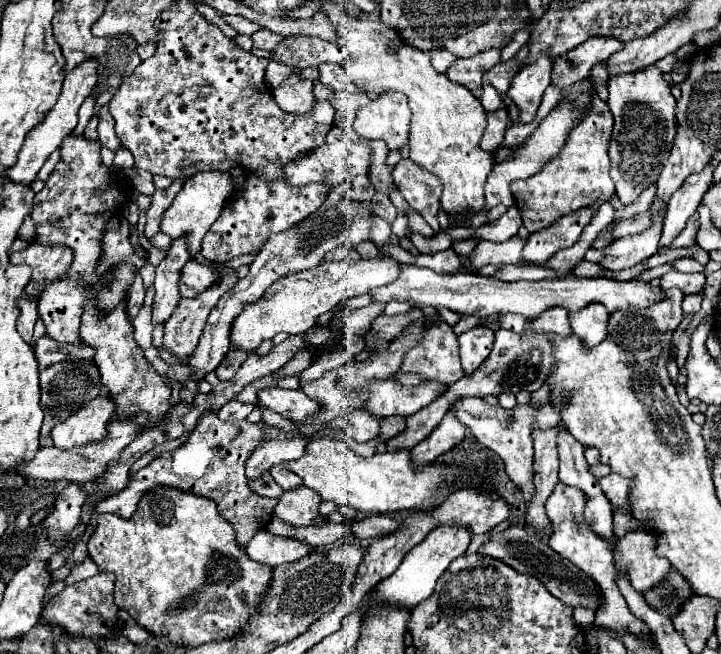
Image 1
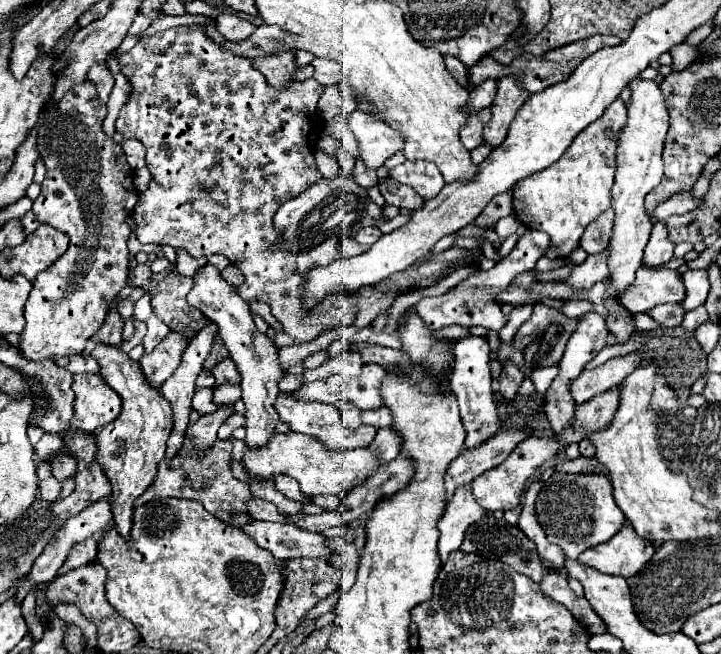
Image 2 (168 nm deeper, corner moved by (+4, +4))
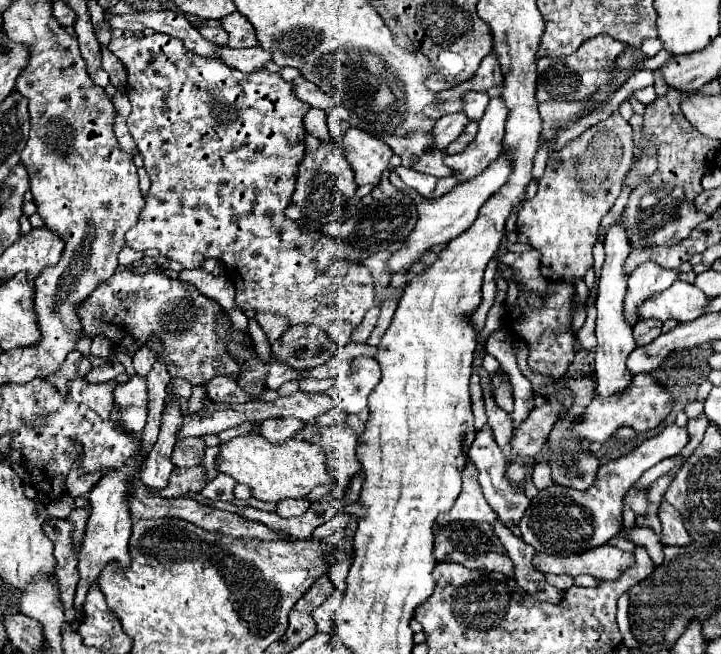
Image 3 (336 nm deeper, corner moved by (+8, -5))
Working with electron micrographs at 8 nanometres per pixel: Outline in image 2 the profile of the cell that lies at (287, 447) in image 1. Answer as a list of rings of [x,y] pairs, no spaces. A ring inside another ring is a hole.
[[[203,265],[201,271],[197,271],[197,275],[193,275],[193,289],[187,295],[187,303],[195,309],[199,309],[207,319],[215,321],[219,325],[219,337],[223,339],[231,359],[235,361],[243,381],[241,381],[241,389],[243,389],[243,403],[245,403],[245,429],[247,429],[247,437],[245,437],[245,445],[249,449],[263,449],[269,443],[269,437],[273,437],[275,425],[279,423],[279,415],[273,409],[273,401],[277,399],[277,381],[283,377],[283,371],[279,367],[279,359],[277,359],[277,347],[273,345],[273,341],[259,333],[253,317],[251,317],[251,309],[249,303],[243,301],[237,293],[237,289],[233,285],[229,285],[217,267],[213,265]]]

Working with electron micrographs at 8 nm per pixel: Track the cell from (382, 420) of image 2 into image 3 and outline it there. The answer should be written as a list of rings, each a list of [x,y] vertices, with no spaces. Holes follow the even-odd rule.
[[[363,410],[361,414],[349,414],[347,416],[347,426],[353,428],[355,434],[361,434],[365,430],[365,424],[367,424],[367,410]]]

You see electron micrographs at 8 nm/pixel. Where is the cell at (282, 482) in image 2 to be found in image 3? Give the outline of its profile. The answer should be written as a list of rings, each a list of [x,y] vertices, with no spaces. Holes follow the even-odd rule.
[[[285,498],[281,502],[277,502],[277,514],[281,518],[291,518],[291,516],[301,516],[305,514],[305,510],[309,510],[311,502],[305,498]]]

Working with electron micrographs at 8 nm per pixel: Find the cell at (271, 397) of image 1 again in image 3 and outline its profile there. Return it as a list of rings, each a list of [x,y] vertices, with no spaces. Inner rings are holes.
[[[309,424],[297,434],[297,440],[319,444],[325,452],[326,464],[333,474],[337,486],[331,492],[333,498],[341,498],[341,494],[349,494],[349,478],[361,470],[357,460],[357,434],[351,428],[327,428],[319,424]]]

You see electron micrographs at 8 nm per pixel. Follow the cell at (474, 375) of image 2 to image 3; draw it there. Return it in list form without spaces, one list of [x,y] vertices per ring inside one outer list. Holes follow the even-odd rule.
[[[485,426],[481,432],[477,432],[477,438],[475,438],[475,442],[471,444],[471,450],[469,450],[469,460],[477,466],[477,470],[479,470],[479,484],[483,488],[483,494],[485,494],[487,502],[493,506],[493,510],[497,512],[499,520],[505,526],[517,526],[521,522],[525,510],[529,508],[531,500],[525,496],[523,490],[513,490],[513,486],[509,486],[509,478],[507,478],[509,462],[505,460],[501,448],[493,440],[493,432],[491,432],[489,426]]]

